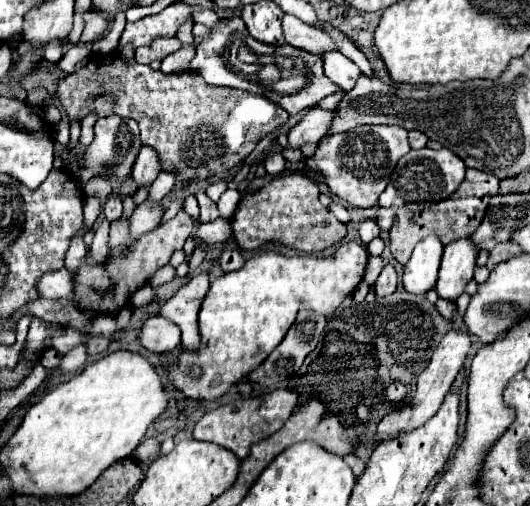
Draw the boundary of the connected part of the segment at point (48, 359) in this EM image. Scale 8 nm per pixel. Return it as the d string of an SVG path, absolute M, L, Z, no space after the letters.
M48 348L46 352L44 352L44 356L42 356L42 360L40 360L40 364L44 366L44 368L58 368L60 366L60 358L62 358L62 354L58 354L54 348Z

